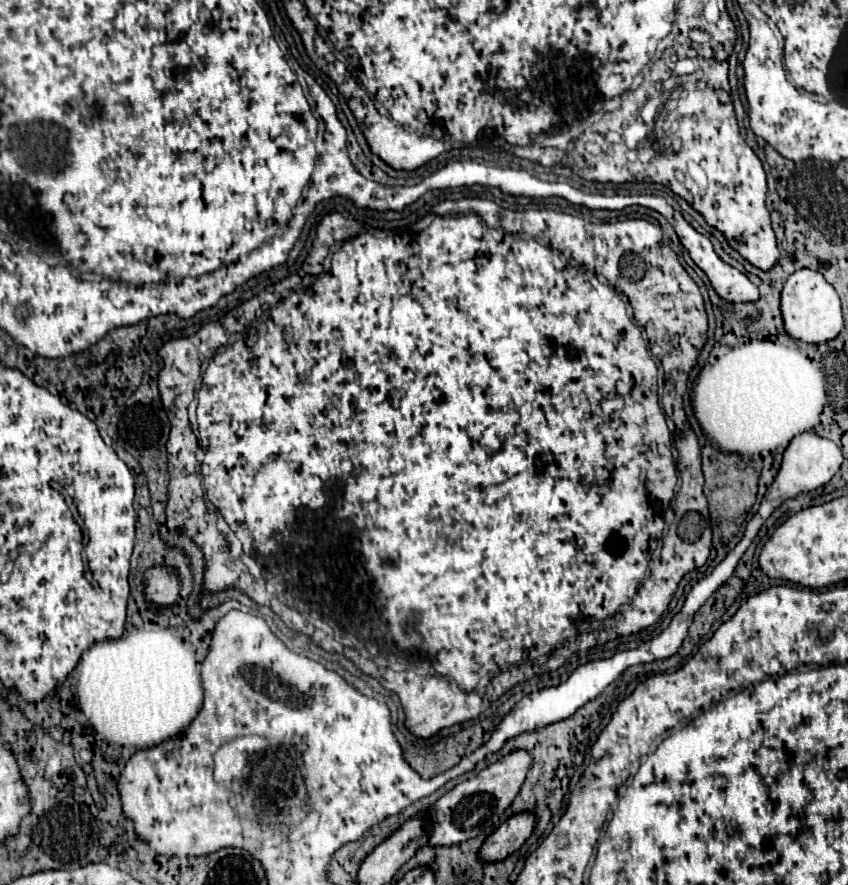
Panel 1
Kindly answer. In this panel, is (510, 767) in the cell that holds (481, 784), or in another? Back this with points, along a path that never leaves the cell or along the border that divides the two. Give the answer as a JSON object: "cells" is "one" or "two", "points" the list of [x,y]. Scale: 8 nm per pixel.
{"cells":"one","points":[[489,783]]}

